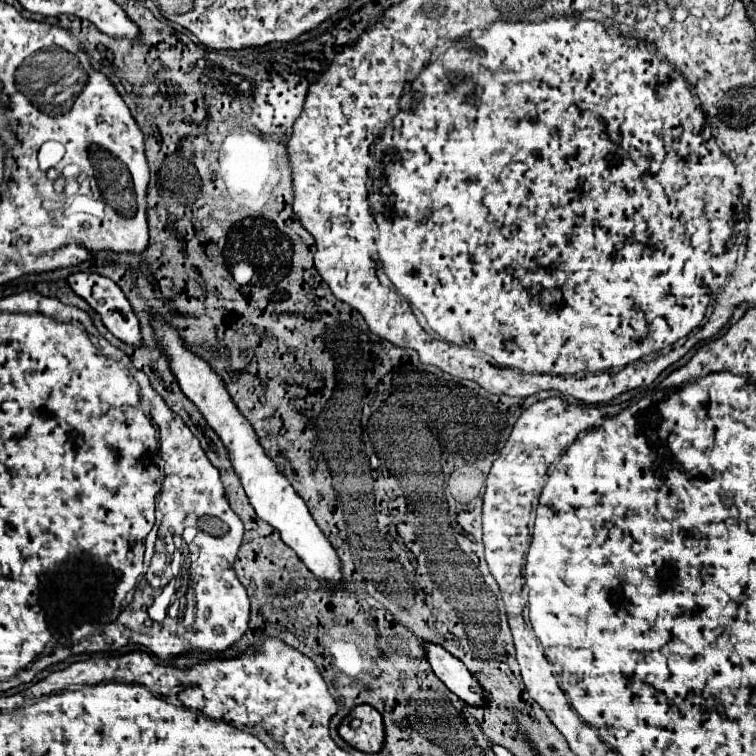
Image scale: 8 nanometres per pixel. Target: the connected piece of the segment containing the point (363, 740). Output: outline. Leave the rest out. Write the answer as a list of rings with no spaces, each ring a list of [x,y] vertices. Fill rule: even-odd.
[[[368,704],[356,706],[340,724],[338,734],[346,744],[366,754],[376,754],[384,746],[382,716]]]

